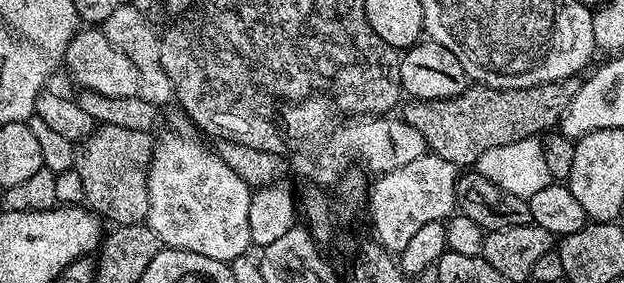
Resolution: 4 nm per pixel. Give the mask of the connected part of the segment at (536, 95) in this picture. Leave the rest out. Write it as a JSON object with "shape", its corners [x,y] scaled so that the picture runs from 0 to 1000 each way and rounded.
{"shape":[[[926,272],[854,300],[845,314],[790,314],[760,293],[724,350],[652,353],[643,375],[641,413],[673,477],[679,477],[688,537],[705,562],[718,562],[718,576],[729,590],[760,590],[769,548],[776,548],[776,534],[788,534],[788,519],[808,519],[814,505],[862,484],[886,459],[899,431],[928,297]]]}

